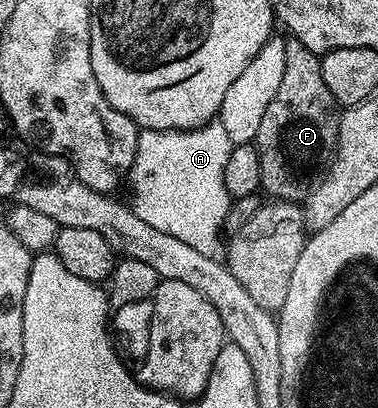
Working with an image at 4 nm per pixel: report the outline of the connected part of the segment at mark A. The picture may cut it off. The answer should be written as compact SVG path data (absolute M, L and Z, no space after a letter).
M214 120L206 125L199 126L198 129L140 129L139 142L137 143L137 155L131 164L131 172L129 174L129 185L131 181L131 197L129 196L129 204L131 209L145 223L157 227L157 231L166 231L168 235L173 235L177 239L189 243L189 247L194 247L196 251L201 251L201 255L209 255L210 257L219 257L221 253L221 241L219 245L219 237L223 233L223 224L225 223L225 215L229 211L233 198L225 189L225 159L229 159L231 154L231 140L229 135L225 135L225 127L219 120Z

